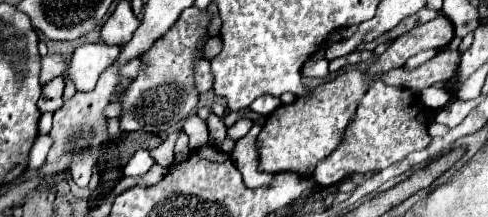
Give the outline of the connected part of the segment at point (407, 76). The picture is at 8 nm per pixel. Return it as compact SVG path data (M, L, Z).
M441 50L433 60L421 64L415 70L403 70L395 68L389 74L383 76L383 80L389 86L409 86L415 90L425 90L427 86L433 86L435 82L447 82L455 74L459 66L461 52L459 50Z

